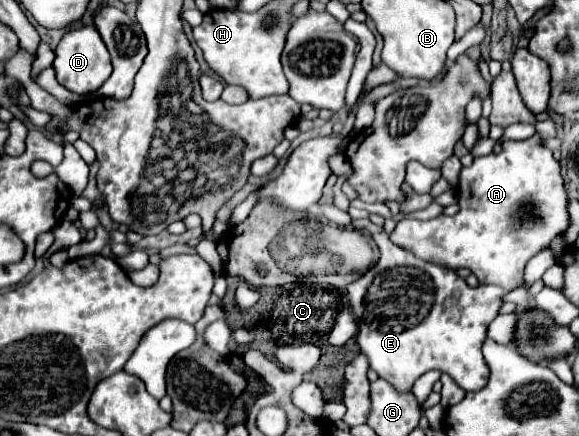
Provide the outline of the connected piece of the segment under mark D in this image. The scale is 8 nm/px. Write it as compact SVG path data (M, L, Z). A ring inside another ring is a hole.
M82 26L66 32L56 48L56 60L54 60L54 70L58 82L76 92L76 94L90 94L96 92L106 78L112 74L112 64L110 64L110 54L106 50L106 44L102 42L102 36L98 34L96 26Z

